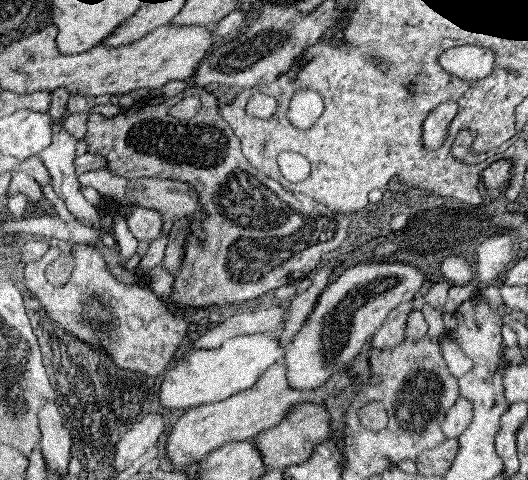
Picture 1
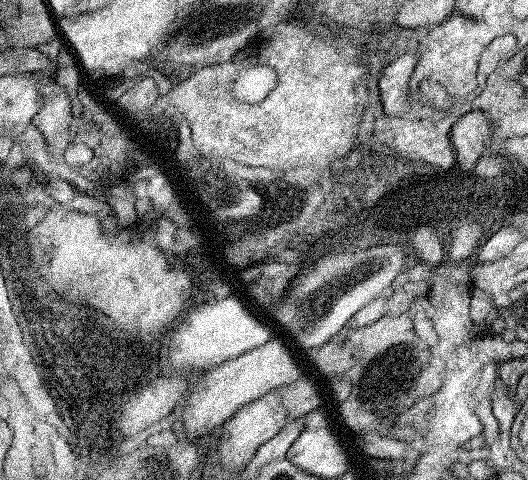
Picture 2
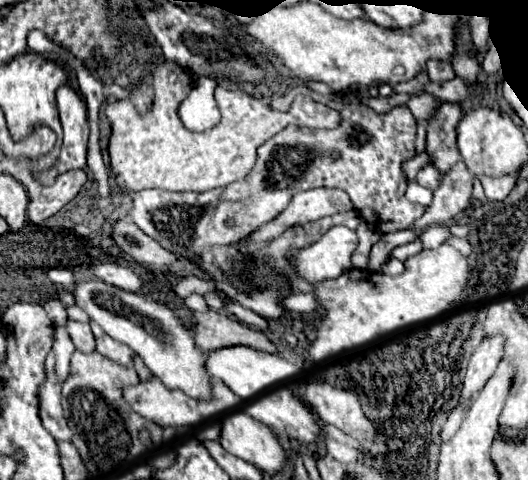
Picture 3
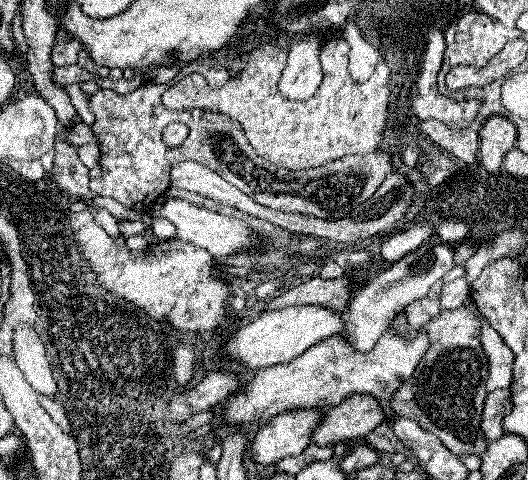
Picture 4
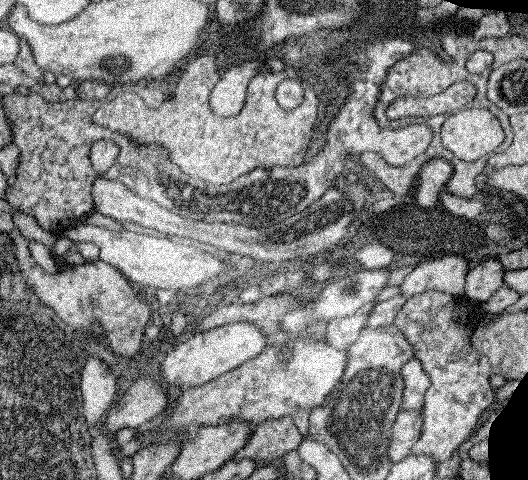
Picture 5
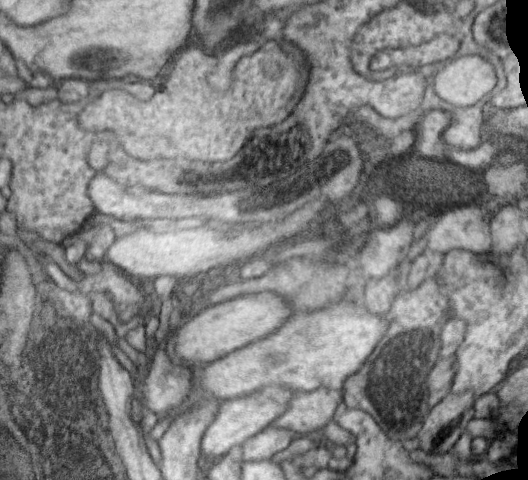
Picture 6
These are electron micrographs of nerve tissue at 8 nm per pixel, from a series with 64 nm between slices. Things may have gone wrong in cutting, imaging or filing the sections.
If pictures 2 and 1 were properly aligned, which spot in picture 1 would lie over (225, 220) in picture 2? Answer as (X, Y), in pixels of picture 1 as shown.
(269, 239)

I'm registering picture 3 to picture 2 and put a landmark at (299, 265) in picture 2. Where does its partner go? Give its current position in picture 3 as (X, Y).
(180, 297)

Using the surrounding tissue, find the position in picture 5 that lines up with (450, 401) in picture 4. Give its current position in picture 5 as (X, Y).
(354, 424)

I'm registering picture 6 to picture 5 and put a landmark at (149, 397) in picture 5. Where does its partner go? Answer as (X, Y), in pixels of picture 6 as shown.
(163, 383)

